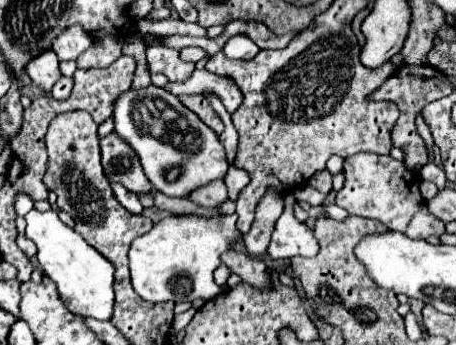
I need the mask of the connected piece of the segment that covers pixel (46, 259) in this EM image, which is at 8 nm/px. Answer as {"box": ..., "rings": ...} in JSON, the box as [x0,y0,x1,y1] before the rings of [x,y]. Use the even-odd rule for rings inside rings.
{"box":[26,209,114,319],"rings":[[[32,209],[26,215],[26,237],[32,239],[38,247],[36,259],[44,273],[58,285],[58,293],[74,315],[110,319],[114,307],[114,265],[104,259],[94,247],[90,247],[74,229],[64,225],[54,209],[40,213]]]}

